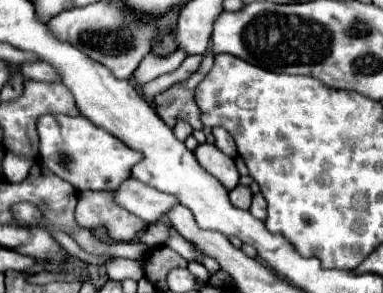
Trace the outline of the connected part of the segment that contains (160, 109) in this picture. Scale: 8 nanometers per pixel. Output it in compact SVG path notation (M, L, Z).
M205 53L199 69L189 79L185 79L183 83L171 85L167 91L163 91L155 97L155 101L153 101L155 111L171 129L175 127L175 123L179 119L187 121L193 129L203 129L203 125L199 121L199 107L195 105L193 93L195 93L195 87L199 85L199 81L209 73L211 67L213 67L213 55Z

